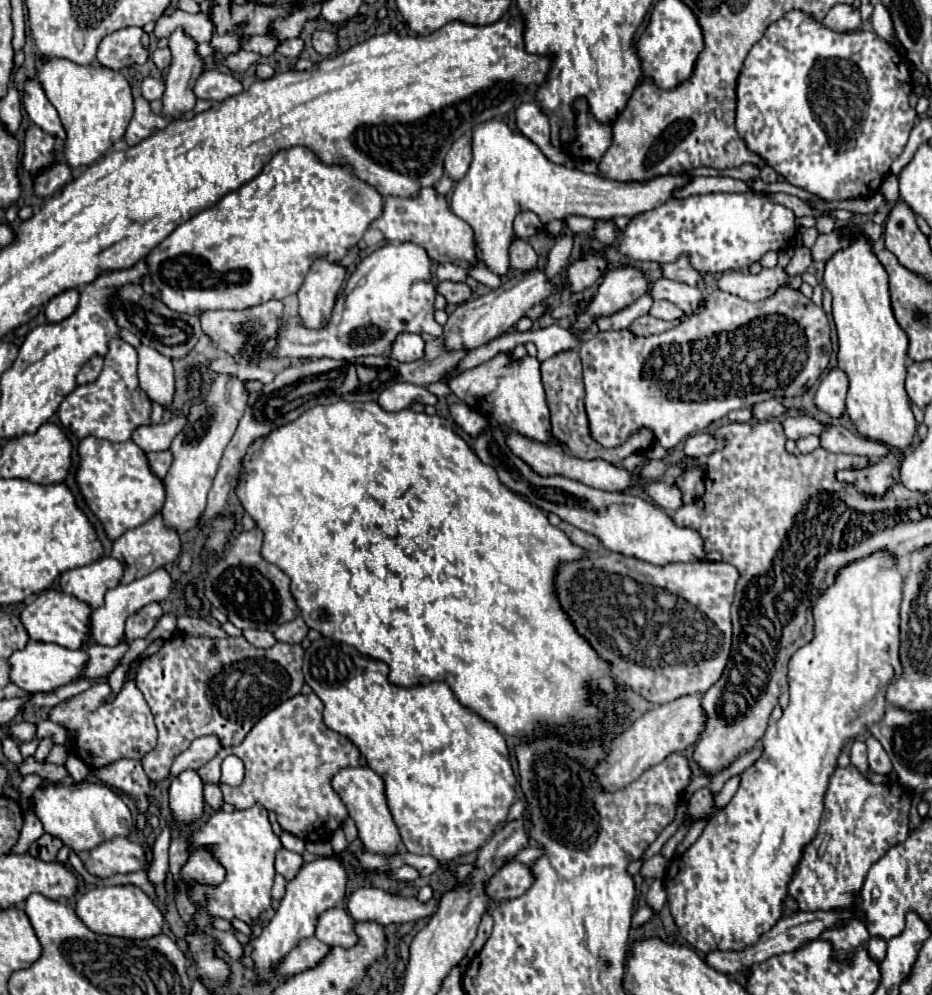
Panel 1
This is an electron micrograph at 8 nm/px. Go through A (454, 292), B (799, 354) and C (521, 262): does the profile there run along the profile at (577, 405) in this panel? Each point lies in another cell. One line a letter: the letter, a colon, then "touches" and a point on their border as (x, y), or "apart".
A: apart
B: touches (587, 416)
C: apart

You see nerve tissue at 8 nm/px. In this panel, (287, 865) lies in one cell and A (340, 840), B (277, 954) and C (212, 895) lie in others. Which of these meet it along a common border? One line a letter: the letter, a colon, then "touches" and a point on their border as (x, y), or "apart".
A: apart
B: touches (295, 874)
C: touches (274, 859)

